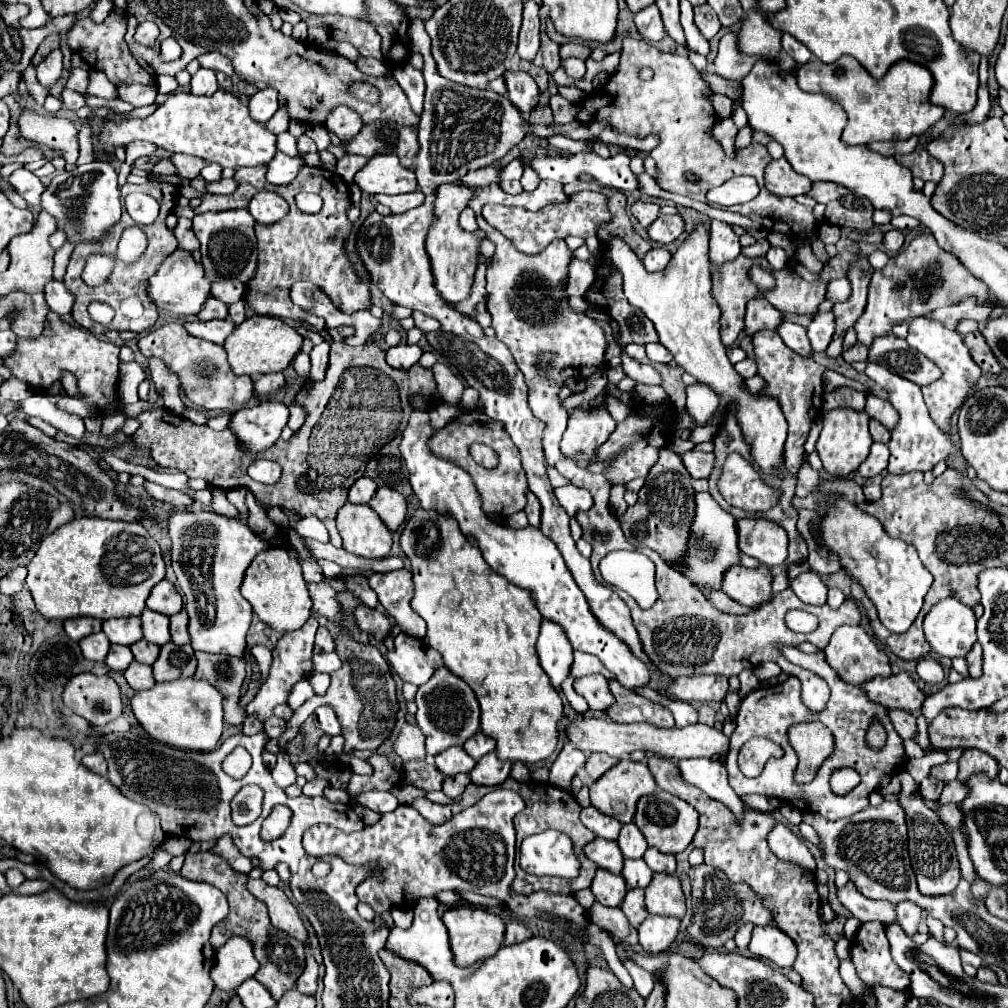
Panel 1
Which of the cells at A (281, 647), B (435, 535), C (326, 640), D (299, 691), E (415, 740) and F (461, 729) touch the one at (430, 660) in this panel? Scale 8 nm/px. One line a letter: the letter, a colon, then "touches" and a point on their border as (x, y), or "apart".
A: apart
B: touches (435, 650)
C: apart
D: apart
E: apart
F: touches (431, 675)

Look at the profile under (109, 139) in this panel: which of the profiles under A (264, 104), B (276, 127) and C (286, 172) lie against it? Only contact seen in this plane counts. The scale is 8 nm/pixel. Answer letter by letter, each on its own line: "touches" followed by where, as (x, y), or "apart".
A: touches (251, 116)
B: touches (269, 130)
C: touches (272, 158)

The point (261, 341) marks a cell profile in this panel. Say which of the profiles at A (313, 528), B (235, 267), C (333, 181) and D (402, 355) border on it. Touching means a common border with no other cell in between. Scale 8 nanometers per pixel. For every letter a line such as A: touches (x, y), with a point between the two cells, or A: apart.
A: apart
B: apart
C: touches (273, 316)
D: apart

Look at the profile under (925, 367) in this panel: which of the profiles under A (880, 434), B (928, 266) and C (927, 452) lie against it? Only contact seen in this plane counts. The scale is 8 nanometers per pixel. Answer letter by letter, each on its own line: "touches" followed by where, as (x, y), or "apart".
A: apart
B: touches (877, 337)
C: touches (894, 373)

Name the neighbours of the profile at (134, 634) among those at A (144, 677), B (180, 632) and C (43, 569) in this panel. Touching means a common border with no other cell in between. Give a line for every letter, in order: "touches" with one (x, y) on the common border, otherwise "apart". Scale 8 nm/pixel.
A: apart
B: apart
C: touches (121, 617)

